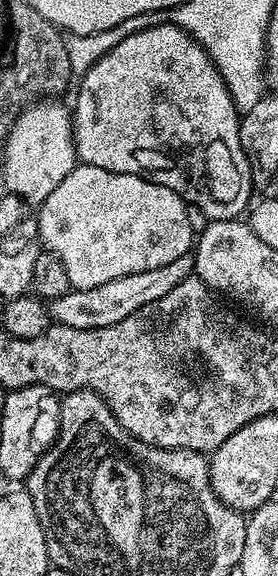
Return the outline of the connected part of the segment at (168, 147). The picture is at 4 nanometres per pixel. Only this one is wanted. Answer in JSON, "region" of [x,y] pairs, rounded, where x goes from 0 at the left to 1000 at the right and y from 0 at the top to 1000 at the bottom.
{"region":[[[572,38],[540,49],[460,59],[460,66],[417,73],[417,80],[403,80],[403,87],[388,87],[388,94],[374,94],[374,101],[360,101],[360,108],[345,108],[345,115],[331,115],[331,122],[317,122],[288,134],[284,146],[295,148],[281,153],[281,168],[270,170],[266,181],[259,179],[259,207],[266,212],[266,260],[291,283],[360,288],[374,295],[403,295],[417,302],[514,306],[518,311],[543,313],[550,319],[572,319],[619,330],[673,354],[719,358],[719,365],[734,365],[745,384],[838,382],[867,377],[888,366],[906,347],[906,342],[899,344],[906,314],[899,283],[863,253],[860,191],[842,182],[813,137],[791,130],[784,118],[723,76],[687,66],[662,50],[622,38],[601,38],[601,42]]]}

